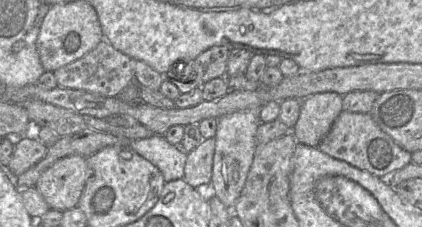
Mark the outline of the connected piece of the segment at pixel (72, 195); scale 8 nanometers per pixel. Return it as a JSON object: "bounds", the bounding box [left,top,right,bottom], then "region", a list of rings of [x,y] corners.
{"bounds":[36,155,92,211],"region":[[[70,155],[58,159],[39,177],[36,185],[50,209],[66,211],[78,207],[92,175],[87,157]]]}

